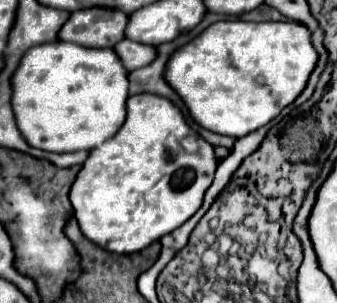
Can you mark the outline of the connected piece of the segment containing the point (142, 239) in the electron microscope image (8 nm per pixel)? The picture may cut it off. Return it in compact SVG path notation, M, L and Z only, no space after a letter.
M141 93L141 95L133 95L133 97L127 99L127 119L125 119L123 127L117 131L117 135L115 135L113 139L109 139L107 143L103 143L101 147L93 149L93 151L89 153L87 161L83 163L81 171L77 173L77 177L75 177L75 181L73 181L71 189L69 189L69 201L71 201L71 207L73 207L73 215L75 215L75 219L77 219L77 223L79 223L81 233L83 233L91 243L95 243L95 245L99 245L101 249L107 249L107 251L111 251L111 253L119 253L119 255L123 255L123 253L137 253L137 251L149 247L153 241L159 241L159 239L161 239L163 235L167 235L169 231L181 227L181 225L201 207L201 199L203 199L203 195L205 195L205 191L207 191L207 187L209 187L209 183L211 183L211 179L213 179L213 171L217 169L217 159L215 159L215 153L213 153L213 147L211 147L211 145L199 147L197 153L185 151L185 149L181 147L181 141L183 141L189 133L191 133L191 129L187 127L185 117L181 115L181 111L179 111L169 99L159 97L159 95L151 95L151 93Z

